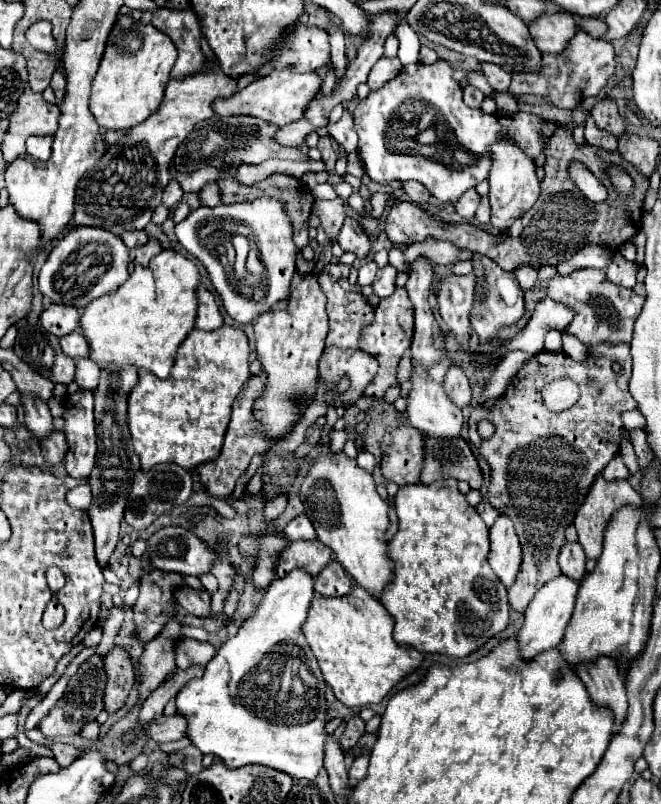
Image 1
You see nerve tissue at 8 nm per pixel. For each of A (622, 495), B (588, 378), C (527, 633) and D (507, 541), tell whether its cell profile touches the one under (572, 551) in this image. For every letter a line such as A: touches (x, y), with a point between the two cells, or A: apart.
A: touches (583, 550)
B: touches (558, 557)
C: touches (571, 577)
D: apart

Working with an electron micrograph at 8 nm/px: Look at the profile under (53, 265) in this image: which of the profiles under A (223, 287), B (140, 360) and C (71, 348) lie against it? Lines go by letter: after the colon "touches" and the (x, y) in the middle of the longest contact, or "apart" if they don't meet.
A: apart
B: touches (108, 293)
C: apart

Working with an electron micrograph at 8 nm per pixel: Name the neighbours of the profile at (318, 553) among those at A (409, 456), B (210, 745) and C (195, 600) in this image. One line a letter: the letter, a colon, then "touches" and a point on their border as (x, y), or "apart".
A: apart
B: touches (299, 569)
C: apart

